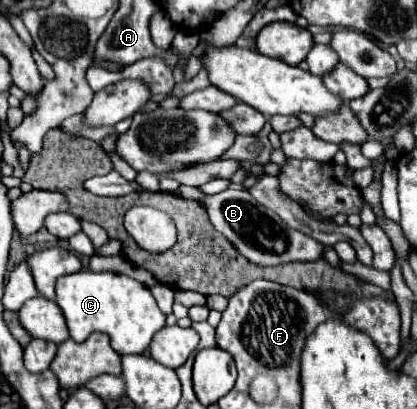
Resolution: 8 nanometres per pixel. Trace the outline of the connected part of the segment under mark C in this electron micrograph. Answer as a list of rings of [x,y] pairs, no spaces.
[[[81,269],[71,275],[63,275],[55,285],[55,303],[65,315],[71,339],[83,343],[91,333],[107,333],[111,337],[111,347],[119,355],[145,353],[153,335],[165,325],[165,315],[157,307],[149,289],[127,277],[113,271],[89,271]]]

